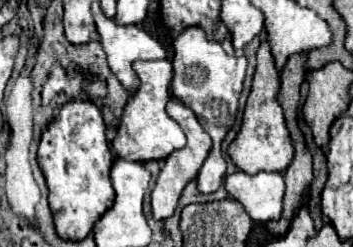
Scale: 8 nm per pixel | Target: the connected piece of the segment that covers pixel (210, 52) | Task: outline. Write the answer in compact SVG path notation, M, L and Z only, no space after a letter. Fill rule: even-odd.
M199 27L185 29L175 41L173 41L173 83L171 91L177 99L181 99L199 119L203 129L211 135L213 147L203 163L199 175L197 175L197 187L201 193L213 193L219 189L225 177L227 163L221 155L221 143L227 135L227 131L233 127L237 117L237 101L243 89L243 79L247 71L247 59L245 57L231 57L225 53L221 43L209 41L205 33ZM195 69L195 73L193 73ZM187 73L187 75L185 75Z

